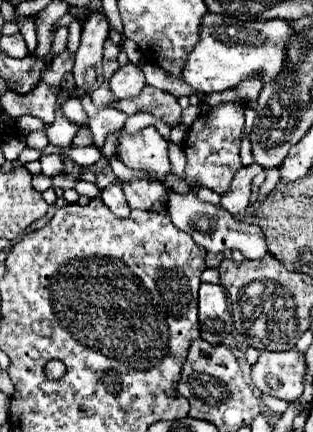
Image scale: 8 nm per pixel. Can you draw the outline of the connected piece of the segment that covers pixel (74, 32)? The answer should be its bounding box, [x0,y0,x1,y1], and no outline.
[67,20,81,52]

